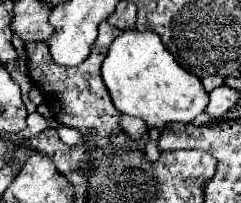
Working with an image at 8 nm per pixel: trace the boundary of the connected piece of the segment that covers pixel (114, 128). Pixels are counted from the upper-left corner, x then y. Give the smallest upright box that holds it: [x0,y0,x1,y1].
[25,21,122,147]

